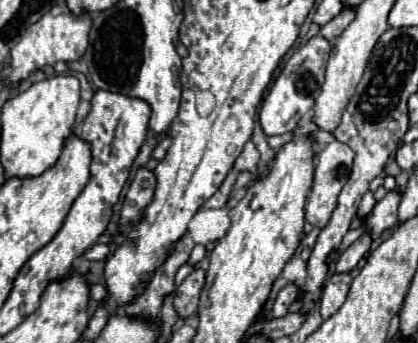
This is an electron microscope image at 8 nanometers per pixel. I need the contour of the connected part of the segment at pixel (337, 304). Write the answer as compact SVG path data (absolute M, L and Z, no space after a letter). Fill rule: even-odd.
M350 273L332 275L328 279L328 283L322 289L322 297L320 297L320 315L322 315L322 319L328 319L330 315L334 315L342 307L344 299L348 295L350 283L352 283Z

